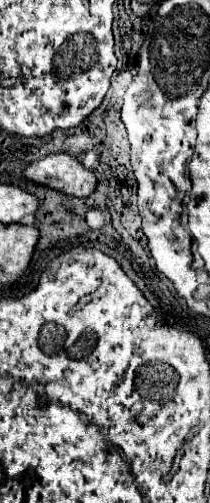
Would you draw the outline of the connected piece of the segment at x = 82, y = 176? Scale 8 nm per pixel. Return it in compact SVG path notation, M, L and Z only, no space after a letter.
M65 152L49 154L37 162L31 162L23 170L23 178L75 198L87 198L97 186L95 174Z

